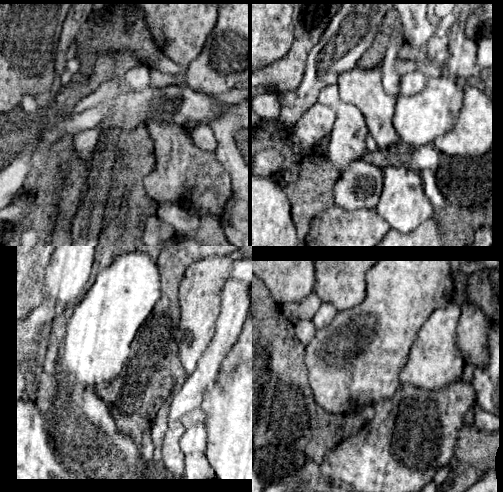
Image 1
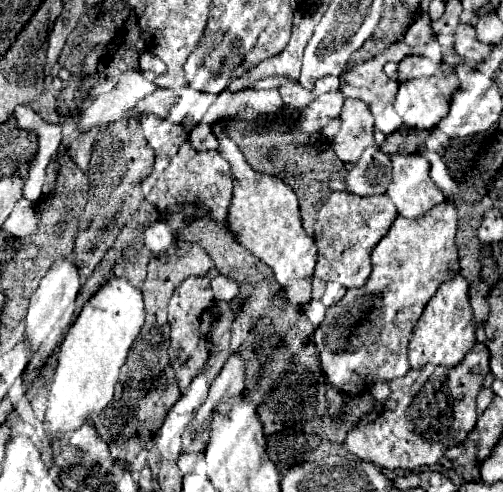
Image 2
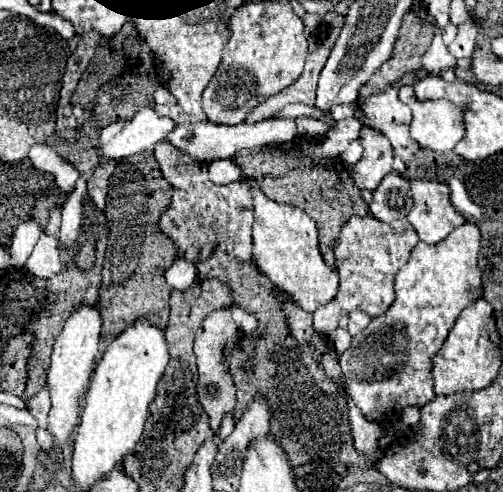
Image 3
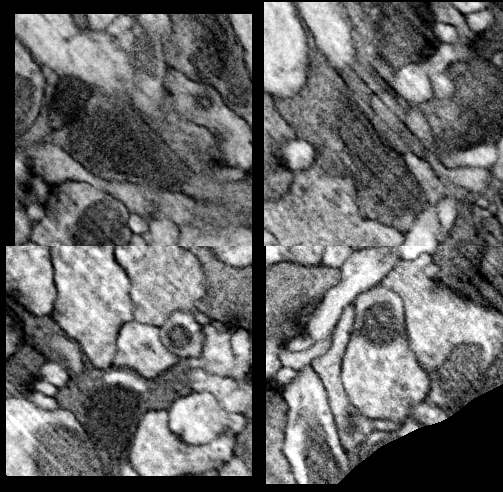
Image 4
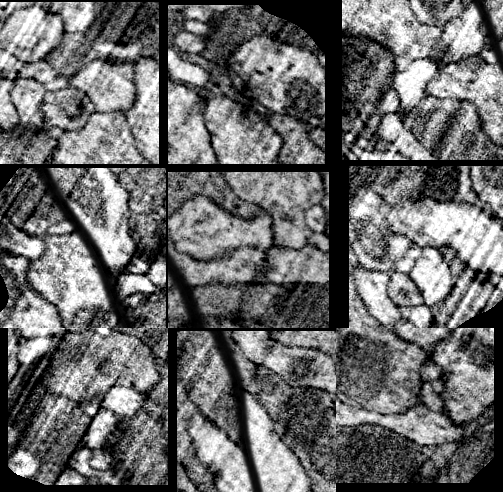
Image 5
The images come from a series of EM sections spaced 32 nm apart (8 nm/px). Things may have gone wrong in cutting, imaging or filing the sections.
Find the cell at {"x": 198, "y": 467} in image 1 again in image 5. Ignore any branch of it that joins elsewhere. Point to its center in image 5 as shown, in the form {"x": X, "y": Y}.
{"x": 433, "y": 275}

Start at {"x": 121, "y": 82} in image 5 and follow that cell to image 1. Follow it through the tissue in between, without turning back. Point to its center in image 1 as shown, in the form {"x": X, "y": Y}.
{"x": 403, "y": 204}

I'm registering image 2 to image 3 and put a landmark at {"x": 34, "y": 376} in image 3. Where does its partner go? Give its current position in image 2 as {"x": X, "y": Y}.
{"x": 8, "y": 335}

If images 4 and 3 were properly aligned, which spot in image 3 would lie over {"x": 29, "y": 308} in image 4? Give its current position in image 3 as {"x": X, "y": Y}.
{"x": 492, "y": 316}

